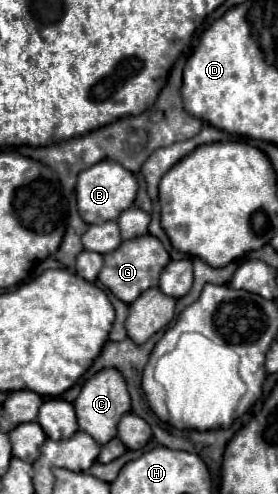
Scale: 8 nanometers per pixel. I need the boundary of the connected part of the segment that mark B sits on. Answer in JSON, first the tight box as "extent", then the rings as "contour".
{"extent":[76,159,138,225],"contour":[[[110,159],[100,161],[78,173],[78,183],[76,183],[78,213],[88,225],[102,225],[104,221],[114,221],[124,209],[128,209],[134,203],[136,191],[138,191],[138,181],[130,171],[126,171],[116,161]]]}

